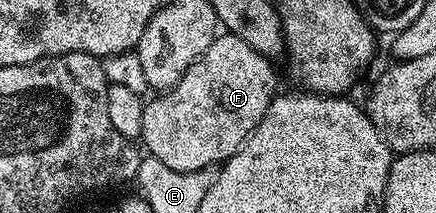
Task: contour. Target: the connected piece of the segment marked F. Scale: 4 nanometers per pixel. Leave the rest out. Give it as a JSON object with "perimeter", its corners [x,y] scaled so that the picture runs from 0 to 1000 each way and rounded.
{"perimeter":[[[530,160],[498,164],[493,197],[427,329],[427,347],[404,399],[383,418],[360,469],[339,469],[330,498],[321,657],[333,676],[337,728],[381,761],[390,798],[443,808],[489,779],[511,775],[569,662],[580,610],[601,573],[635,446],[633,338],[624,324],[626,286],[592,254],[555,178]]]}

